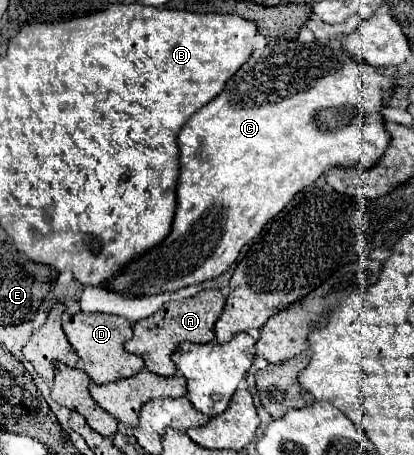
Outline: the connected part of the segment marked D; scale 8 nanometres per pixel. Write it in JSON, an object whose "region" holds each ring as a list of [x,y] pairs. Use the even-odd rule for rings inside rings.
{"region":[[[77,312],[69,316],[69,320],[63,324],[63,332],[71,342],[73,350],[77,352],[77,356],[83,360],[85,374],[95,384],[128,378],[138,374],[144,368],[144,362],[139,356],[129,354],[123,348],[123,344],[131,338],[131,324],[121,316],[103,314],[103,312],[91,312],[91,314]]]}

